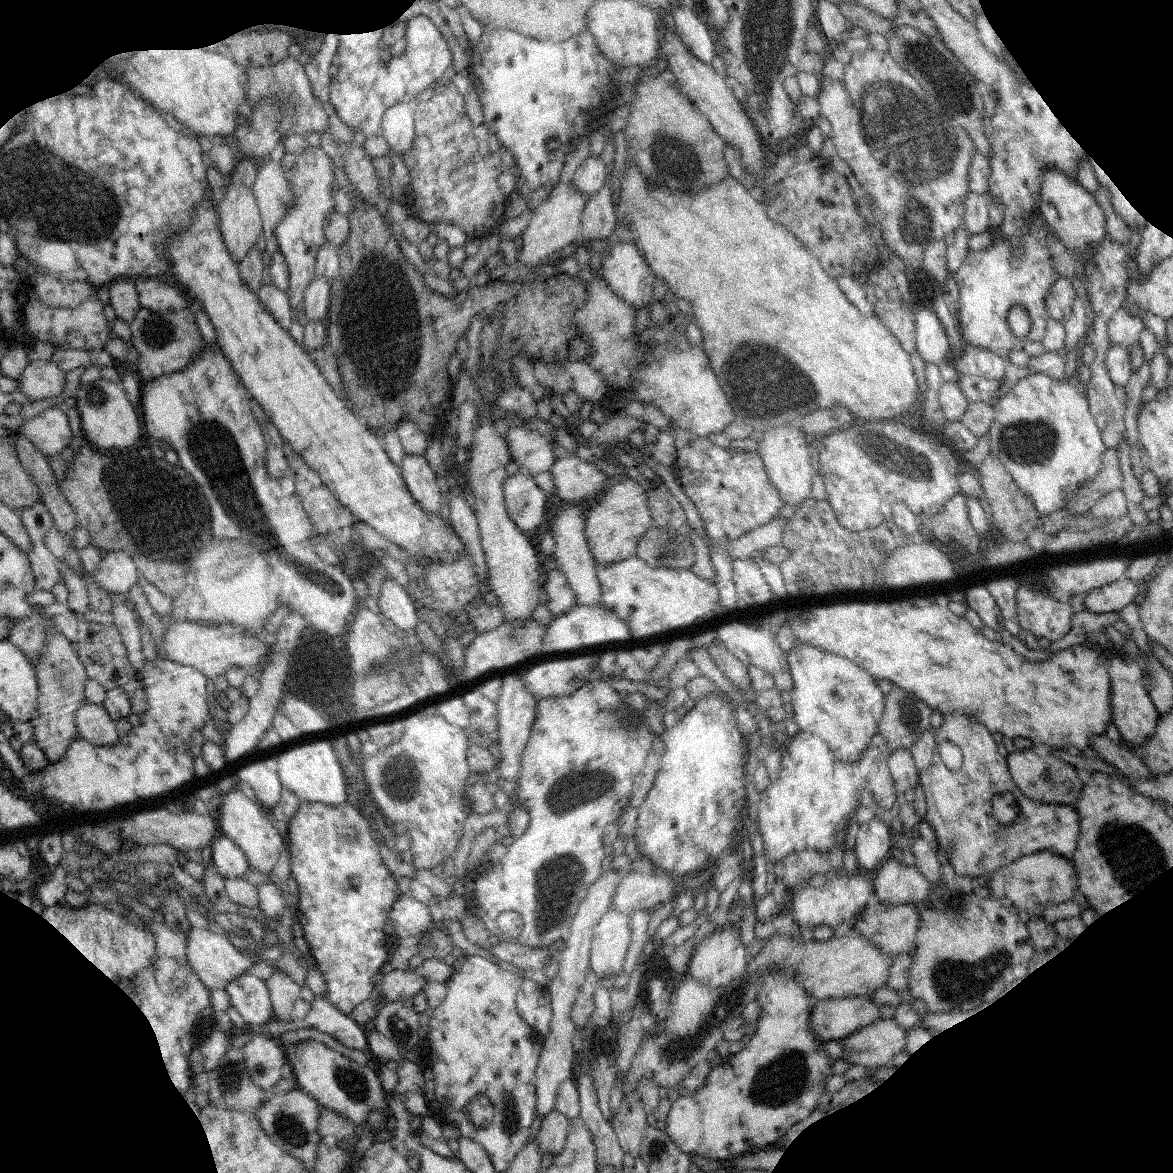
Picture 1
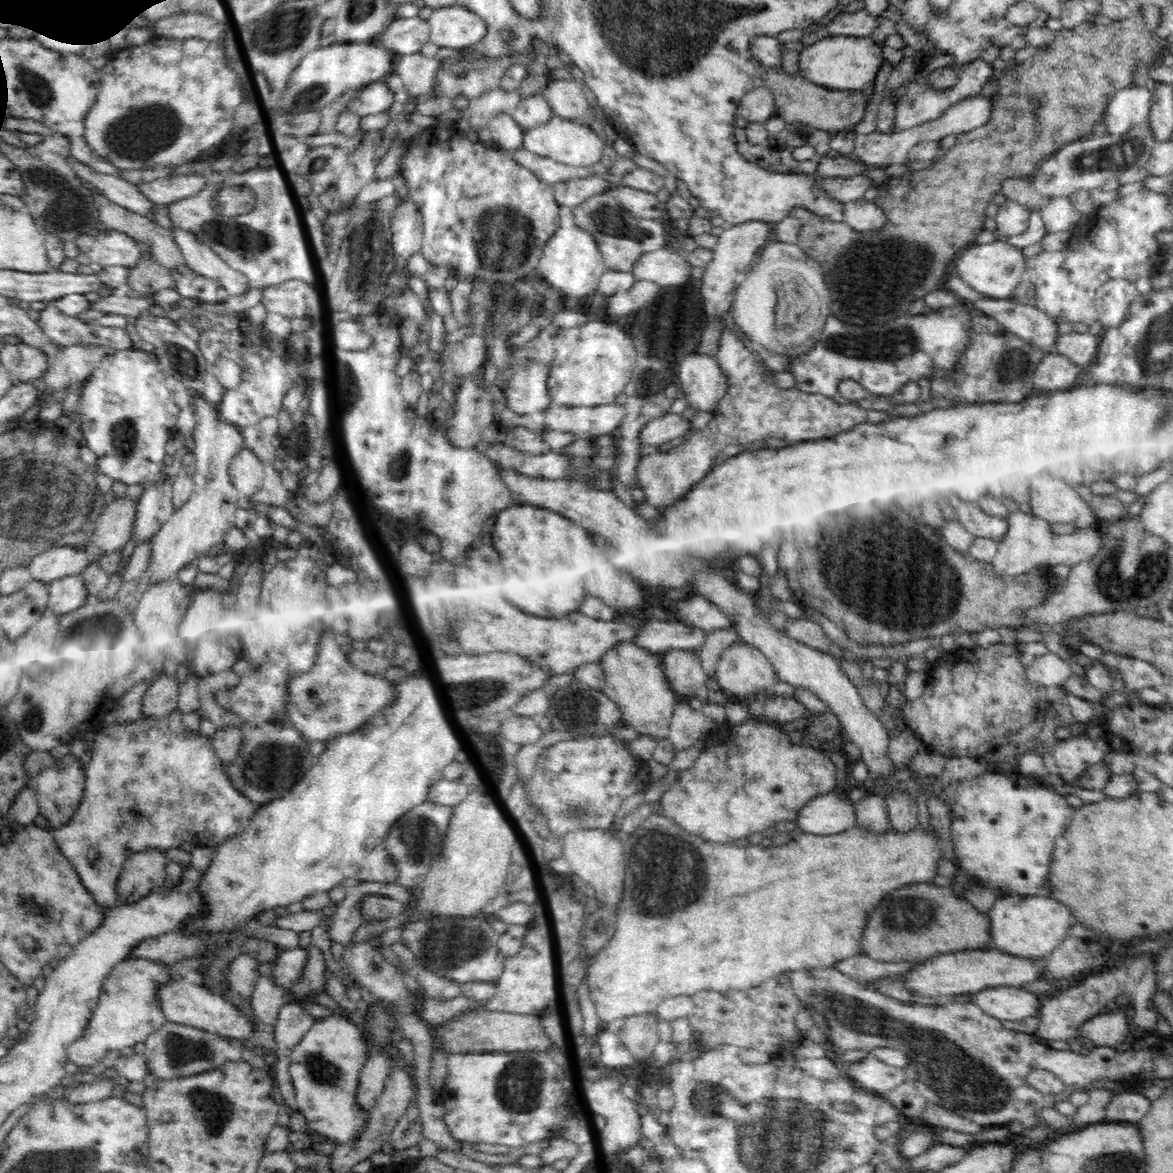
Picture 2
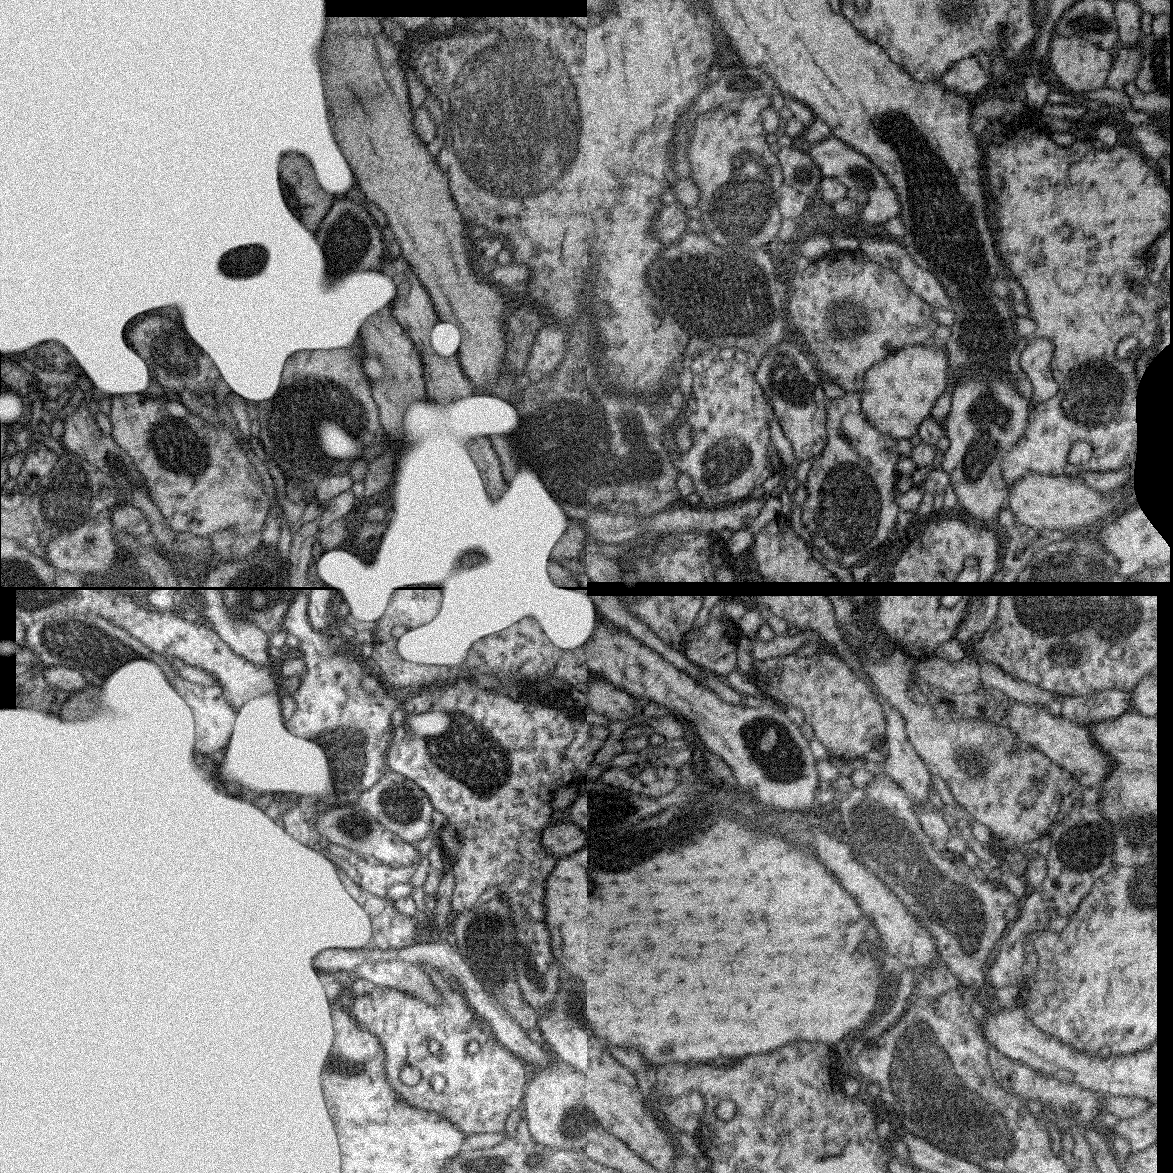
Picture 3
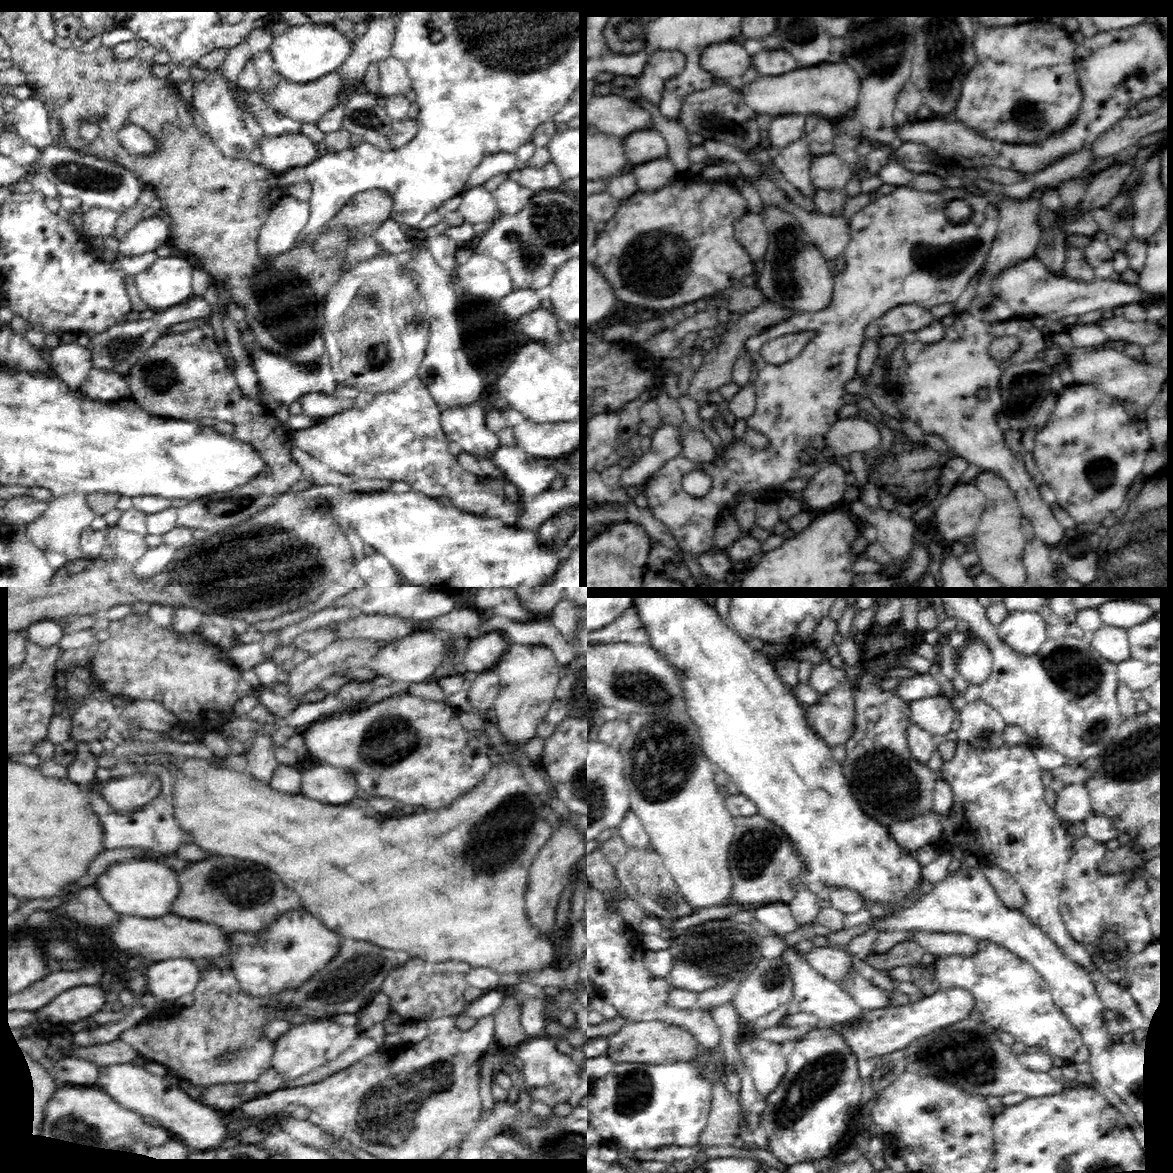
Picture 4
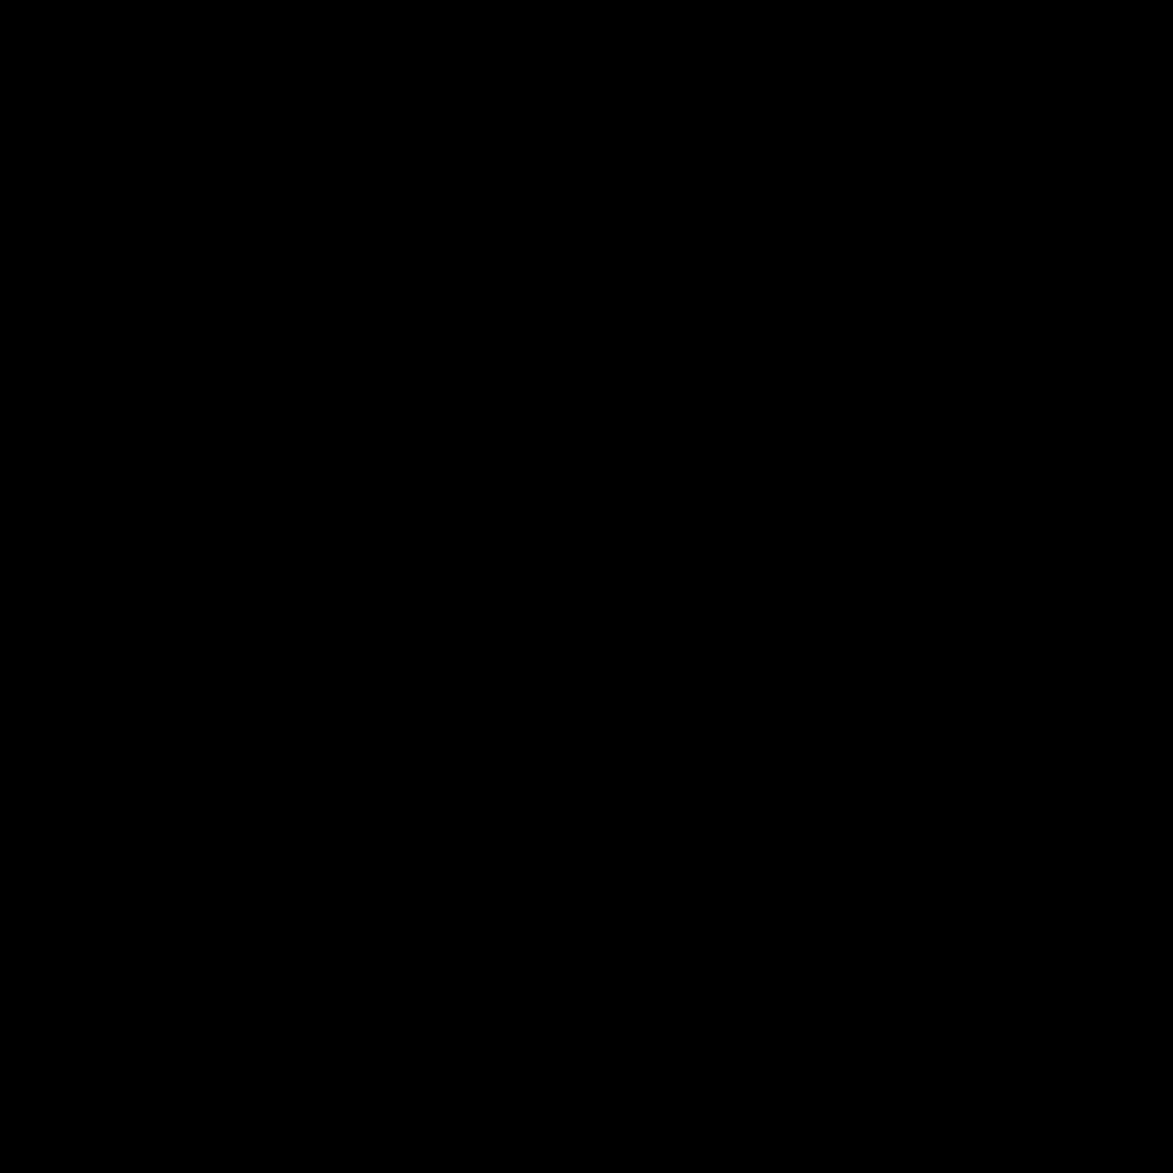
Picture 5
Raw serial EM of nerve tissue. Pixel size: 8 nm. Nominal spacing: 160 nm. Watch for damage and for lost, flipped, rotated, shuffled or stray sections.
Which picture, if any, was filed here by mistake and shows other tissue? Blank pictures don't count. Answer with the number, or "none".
3

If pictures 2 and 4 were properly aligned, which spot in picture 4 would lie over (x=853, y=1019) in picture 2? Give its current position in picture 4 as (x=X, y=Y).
(x=325, y=992)

